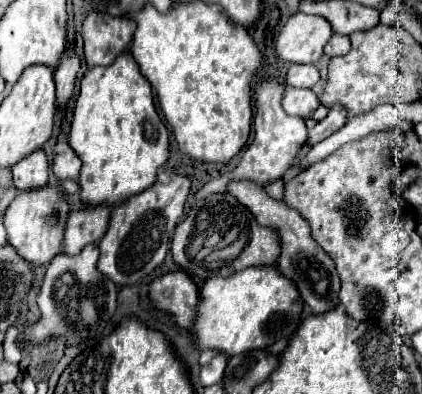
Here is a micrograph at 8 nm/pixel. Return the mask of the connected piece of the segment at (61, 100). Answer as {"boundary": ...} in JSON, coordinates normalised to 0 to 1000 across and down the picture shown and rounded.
{"boundary":[[[156,124],[142,170],[128,185],[128,206],[133,206],[133,246],[137,246],[137,272],[156,277],[161,251],[171,246],[175,231],[175,206],[180,206],[180,185],[190,175],[185,160],[185,140],[175,124]]]}

